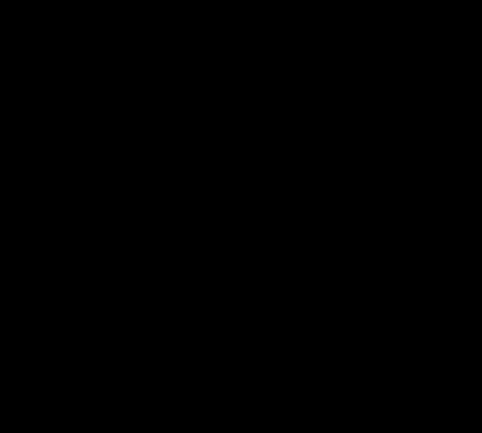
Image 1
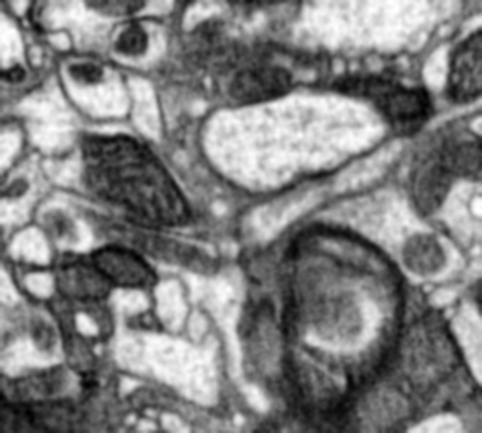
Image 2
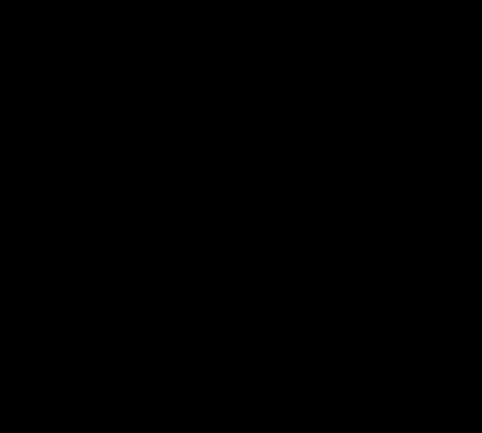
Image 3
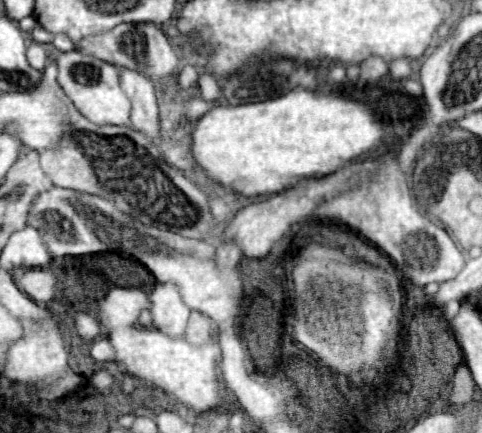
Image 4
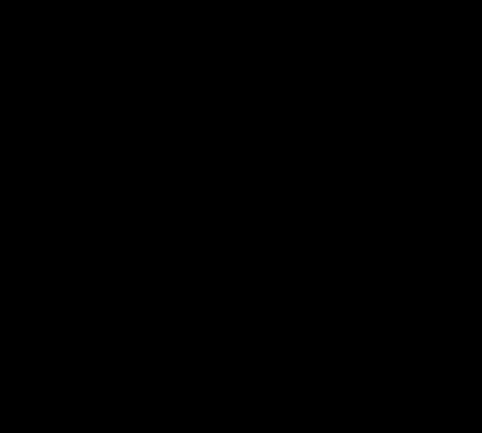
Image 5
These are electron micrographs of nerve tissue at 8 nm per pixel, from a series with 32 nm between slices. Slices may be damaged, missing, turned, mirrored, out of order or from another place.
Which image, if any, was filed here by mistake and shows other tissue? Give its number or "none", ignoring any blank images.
none

